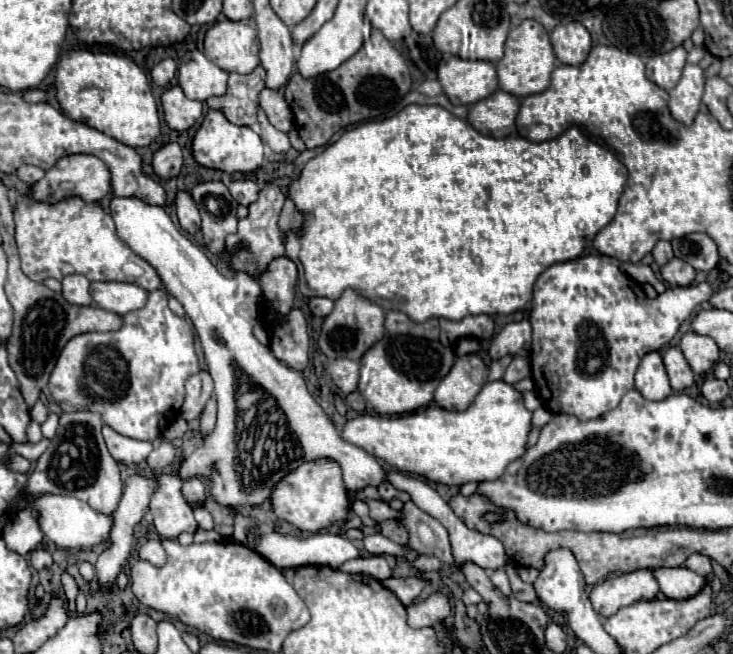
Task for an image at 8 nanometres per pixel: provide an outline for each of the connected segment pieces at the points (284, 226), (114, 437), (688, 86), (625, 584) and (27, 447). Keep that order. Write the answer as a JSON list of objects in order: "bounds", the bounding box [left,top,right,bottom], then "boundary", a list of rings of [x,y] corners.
[{"bounds":[279,198,303,232],"boundary":[[[287,198],[281,218],[279,218],[279,228],[281,228],[281,232],[287,232],[287,230],[299,230],[301,226],[303,226],[303,216],[301,216],[301,212],[295,210],[293,202]]]},{"bounds":[103,424,153,466],"boundary":[[[103,424],[103,438],[105,438],[105,444],[107,444],[109,454],[117,462],[123,462],[127,466],[133,466],[133,464],[143,462],[149,456],[149,452],[153,450],[151,442],[143,442],[143,440],[133,440],[133,438],[121,436],[119,432],[115,432],[107,424]]]},{"bounds":[669,64,705,126],"boundary":[[[685,64],[681,80],[669,92],[669,110],[677,122],[685,126],[693,124],[693,118],[701,106],[703,86],[705,86],[705,72],[697,64]]]},{"bounds":[589,570,659,616],"boundary":[[[635,570],[623,576],[609,578],[601,584],[597,584],[589,600],[593,604],[593,610],[599,616],[613,616],[619,608],[631,606],[635,600],[653,600],[659,592],[657,580],[653,578],[653,570]]]},{"bounds":[11,438,49,462],"boundary":[[[43,438],[41,442],[37,442],[37,444],[13,444],[13,448],[11,448],[11,452],[15,452],[15,454],[21,454],[21,456],[25,456],[27,460],[31,460],[31,462],[37,462],[37,458],[49,448],[49,440],[47,438]]]}]

